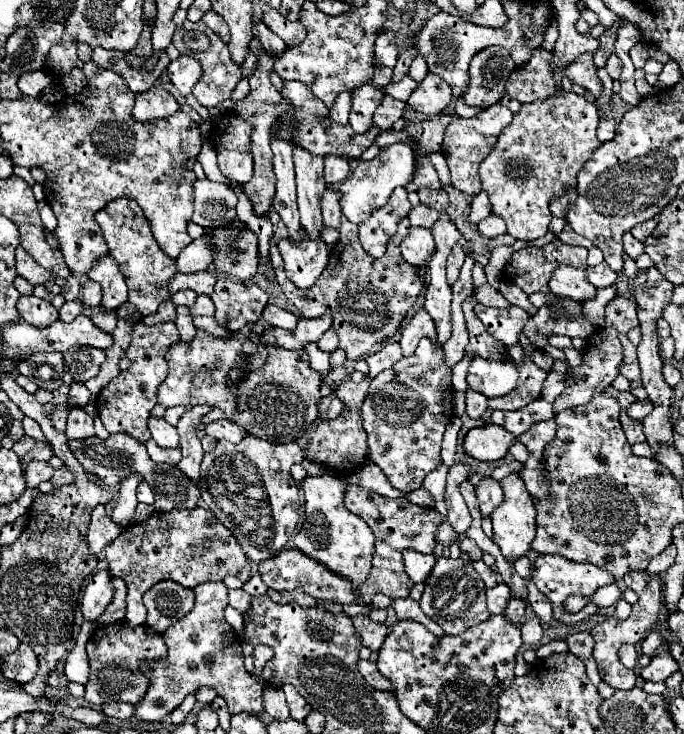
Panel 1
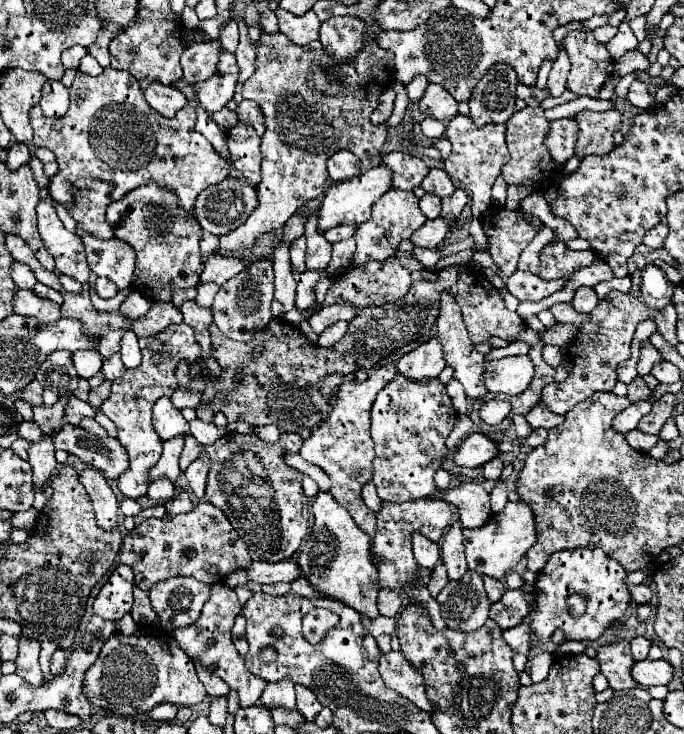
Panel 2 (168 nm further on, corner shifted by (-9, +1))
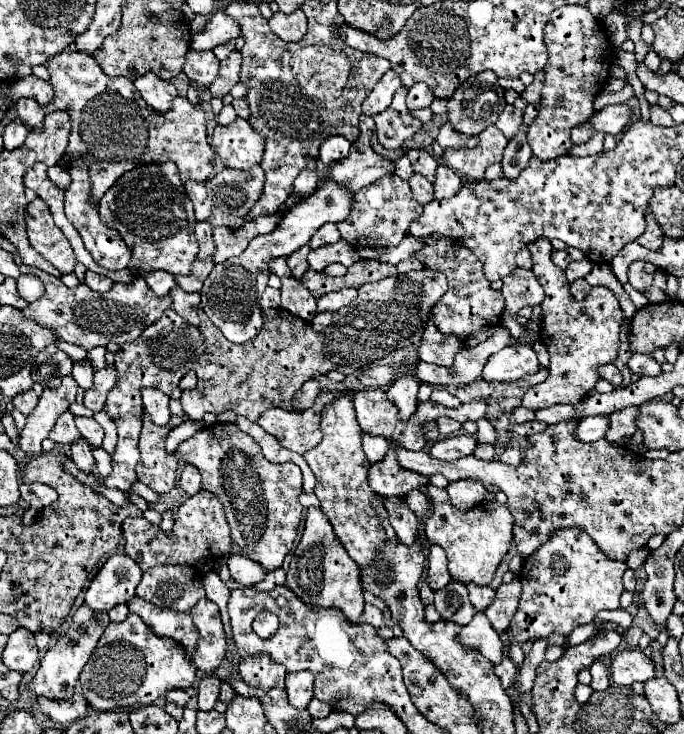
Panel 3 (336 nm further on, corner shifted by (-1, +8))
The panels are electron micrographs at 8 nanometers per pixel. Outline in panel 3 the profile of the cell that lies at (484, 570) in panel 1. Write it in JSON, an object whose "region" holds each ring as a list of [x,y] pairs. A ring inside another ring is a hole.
{"region":[[[468,583],[468,593],[470,593],[470,603],[478,609],[484,611],[492,601],[494,601],[494,589],[488,585],[476,585],[476,583]]]}

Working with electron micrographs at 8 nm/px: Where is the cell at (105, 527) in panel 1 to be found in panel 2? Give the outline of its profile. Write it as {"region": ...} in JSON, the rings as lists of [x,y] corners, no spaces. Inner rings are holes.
{"region":[[[86,468],[80,472],[80,482],[92,498],[92,506],[96,512],[98,526],[102,530],[112,530],[118,526],[118,500],[106,482],[104,474],[94,468]]]}

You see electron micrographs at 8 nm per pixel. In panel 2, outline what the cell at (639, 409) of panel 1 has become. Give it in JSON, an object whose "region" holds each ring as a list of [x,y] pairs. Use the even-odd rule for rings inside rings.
{"region":[[[650,400],[634,402],[630,408],[622,410],[622,412],[616,416],[616,420],[612,422],[612,426],[614,426],[614,430],[622,430],[622,434],[626,434],[626,432],[634,430],[634,428],[638,426],[640,418],[642,418],[646,412],[650,412],[650,410],[652,410],[652,402],[650,402]]]}

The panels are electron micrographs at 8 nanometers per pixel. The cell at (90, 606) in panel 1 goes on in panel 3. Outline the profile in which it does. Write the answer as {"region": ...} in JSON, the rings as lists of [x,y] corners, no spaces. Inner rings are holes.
{"region":[[[114,553],[86,591],[86,605],[94,611],[110,611],[118,603],[128,603],[140,583],[142,571],[134,559],[124,553]]]}

